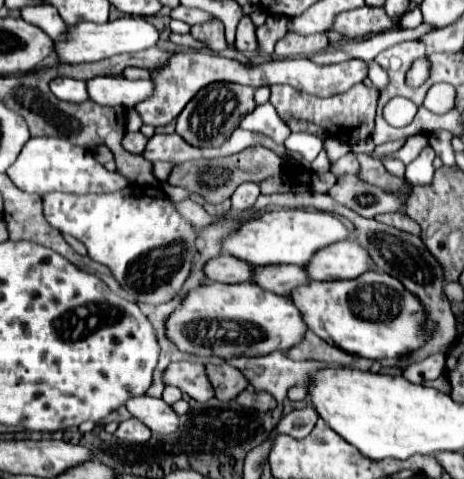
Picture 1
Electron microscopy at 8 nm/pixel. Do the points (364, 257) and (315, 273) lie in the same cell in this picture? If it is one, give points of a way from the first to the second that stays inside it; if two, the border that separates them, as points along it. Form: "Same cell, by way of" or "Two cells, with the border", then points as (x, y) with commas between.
Same cell, by way of (319, 271)

